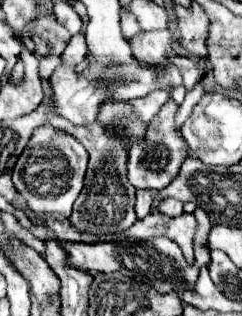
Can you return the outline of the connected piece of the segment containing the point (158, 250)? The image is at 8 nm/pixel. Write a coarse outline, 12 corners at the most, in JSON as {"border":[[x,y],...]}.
{"border":[[197,206],[194,264],[168,238],[71,243],[84,272],[122,272],[158,292],[192,290],[210,262],[211,223]]}

